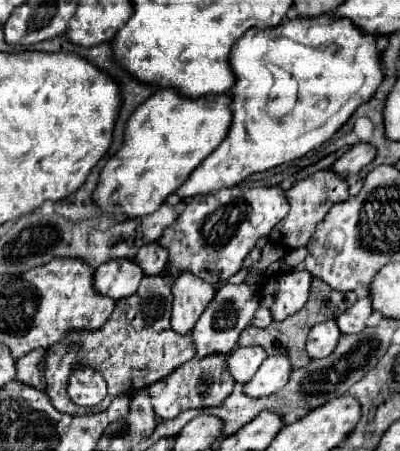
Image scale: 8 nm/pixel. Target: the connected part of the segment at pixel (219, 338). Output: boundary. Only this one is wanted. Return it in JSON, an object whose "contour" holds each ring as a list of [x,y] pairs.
{"contour":[[[221,283],[215,299],[207,307],[207,311],[201,315],[199,323],[195,325],[193,331],[193,345],[195,345],[195,359],[203,359],[207,355],[229,355],[237,347],[237,339],[241,331],[251,323],[255,311],[259,309],[259,299],[255,287],[241,283],[241,285],[231,285],[231,283]]]}

